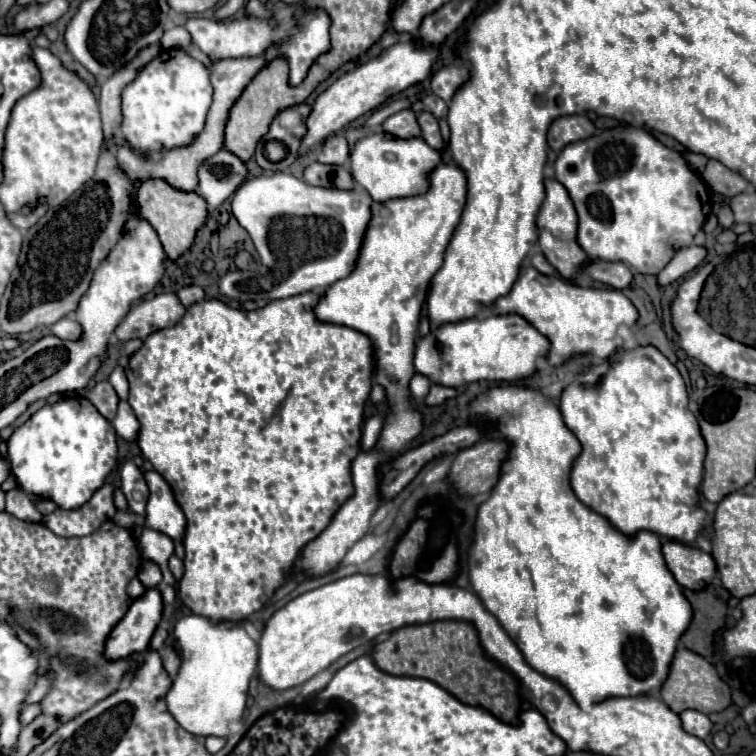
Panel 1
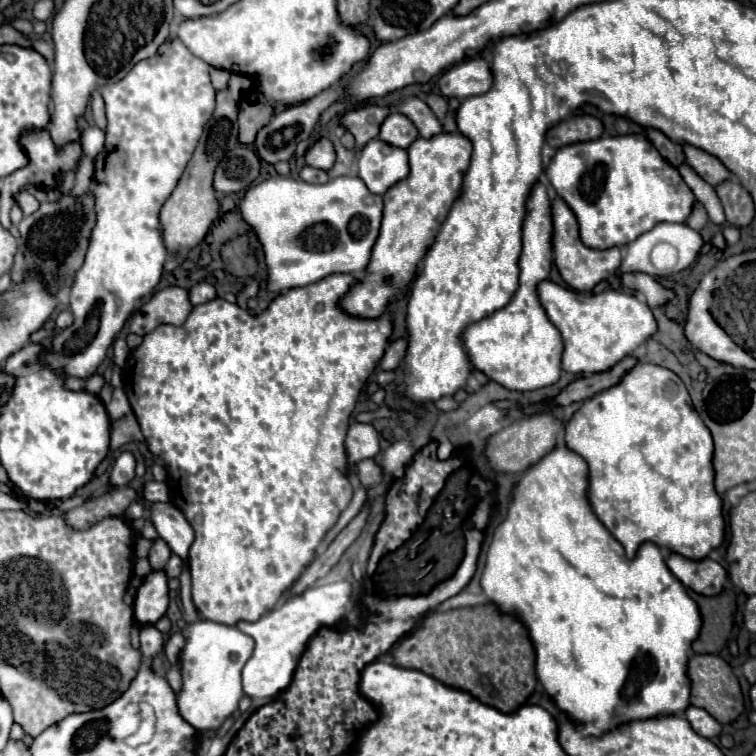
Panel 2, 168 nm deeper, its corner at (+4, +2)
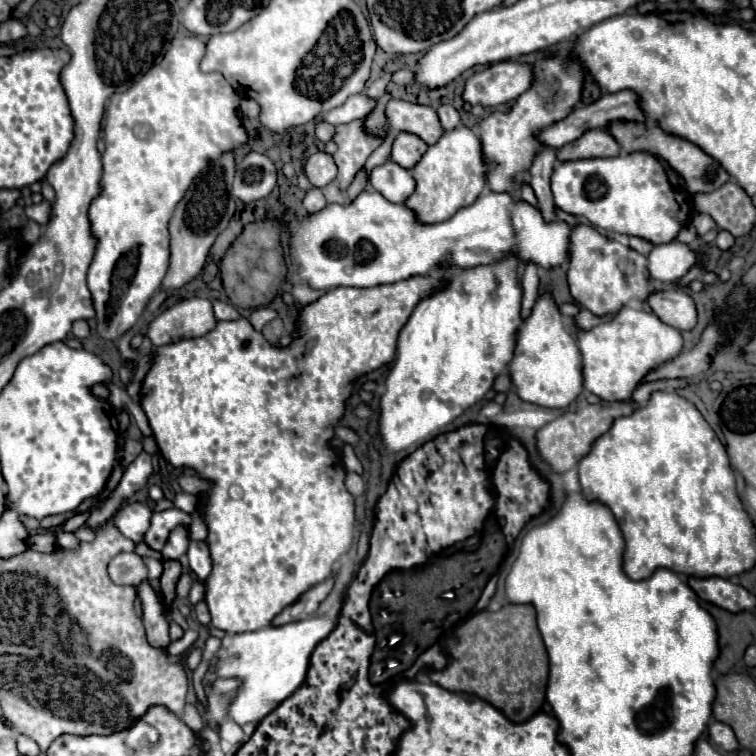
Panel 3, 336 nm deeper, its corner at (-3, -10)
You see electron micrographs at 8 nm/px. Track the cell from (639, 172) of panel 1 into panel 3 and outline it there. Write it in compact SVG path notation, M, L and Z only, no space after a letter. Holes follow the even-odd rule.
M647 152L563 162L551 176L551 192L559 210L587 218L599 232L637 236L655 246L675 240L693 214L691 196L673 190L659 160Z

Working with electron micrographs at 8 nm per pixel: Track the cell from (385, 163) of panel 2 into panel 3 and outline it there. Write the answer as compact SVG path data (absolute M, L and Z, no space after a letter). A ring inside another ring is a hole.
M387 160L381 166L371 170L371 186L389 202L405 202L407 196L415 190L415 180L411 172L393 160Z

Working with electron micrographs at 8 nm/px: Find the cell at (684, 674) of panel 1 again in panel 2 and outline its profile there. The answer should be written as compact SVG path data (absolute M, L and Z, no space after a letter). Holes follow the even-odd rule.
M690 656L690 680L692 680L692 696L690 704L704 708L710 716L714 716L718 722L728 724L734 722L744 712L744 696L740 690L740 682L736 674L732 672L730 664L724 662L720 656Z

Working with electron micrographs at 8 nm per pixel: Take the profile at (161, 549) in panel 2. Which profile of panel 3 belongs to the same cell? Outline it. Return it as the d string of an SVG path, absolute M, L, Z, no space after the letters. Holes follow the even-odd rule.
M183 526L175 528L161 550L163 560L179 560L187 552L187 544L189 544L189 532Z

